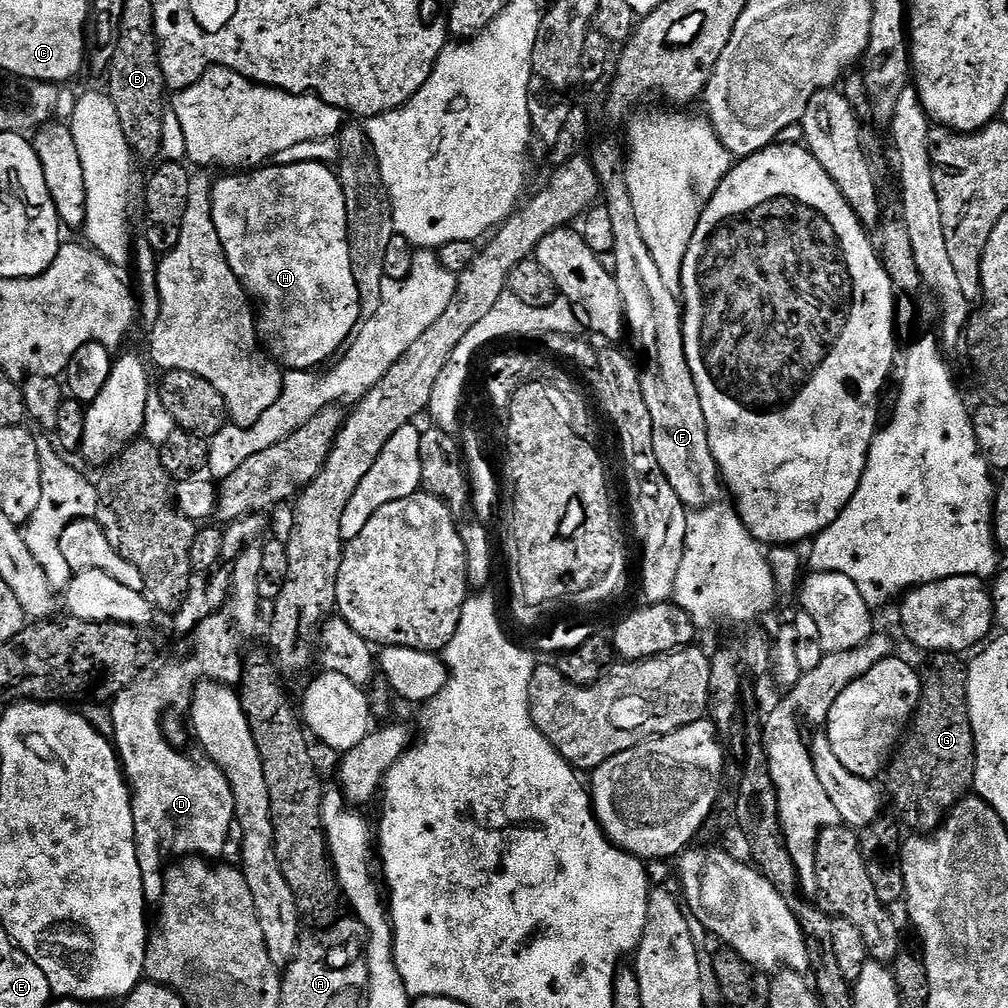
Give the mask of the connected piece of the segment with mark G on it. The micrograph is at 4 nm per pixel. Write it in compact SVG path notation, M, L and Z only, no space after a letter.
M936 658L925 671L921 698L898 751L886 768L888 792L916 834L931 834L974 788L976 739L968 713L968 677L963 659Z

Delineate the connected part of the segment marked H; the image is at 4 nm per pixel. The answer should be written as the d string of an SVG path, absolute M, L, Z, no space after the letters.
M314 162L261 166L252 171L244 170L239 174L226 175L230 176L224 176L220 181L217 179L212 185L212 217L218 230L218 238L222 242L222 250L230 262L230 270L234 270L249 297L258 305L258 311L255 313L256 335L260 337L261 345L277 364L288 370L316 370L319 369L319 364L327 365L349 343L350 337L357 331L362 320L358 283L354 280L354 271L351 270L348 249L346 198L342 194L339 175L329 165Z

